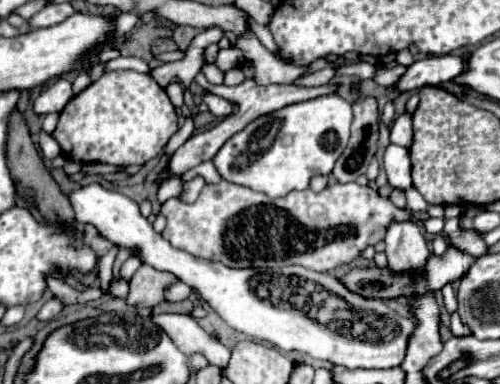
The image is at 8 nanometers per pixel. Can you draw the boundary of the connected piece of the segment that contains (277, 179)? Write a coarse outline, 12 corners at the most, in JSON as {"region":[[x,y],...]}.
{"region":[[293,103],[219,149],[225,181],[309,189],[347,147],[351,103]]}

